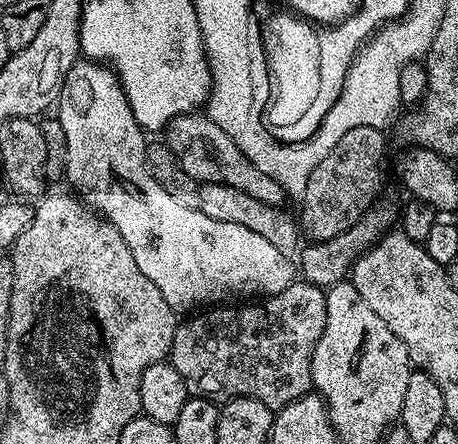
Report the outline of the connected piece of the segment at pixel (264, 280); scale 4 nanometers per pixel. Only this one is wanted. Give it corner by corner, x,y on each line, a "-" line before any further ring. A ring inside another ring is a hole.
101,61
74,63
72,69
65,74
65,82
61,84
61,94
55,104
55,118
63,125
63,137
67,137
65,179
74,187
70,188
76,192
86,207
92,207
97,214
104,215
108,223
115,225
115,229
119,229
119,237
123,237
123,241
127,241
127,249
131,249
131,257
135,257
135,265
139,265
141,272
155,284
155,289
159,289
159,293
163,293
163,301
167,301
167,305
171,305
173,311
193,313
198,309
208,308
210,305
221,305
226,301
240,300
237,299
240,295
268,297
275,293
283,293
283,289
287,289
287,285
294,283
294,260
288,255
279,253
279,249
275,249
275,245
271,245
271,241
267,241
267,237
262,237
259,233
247,229
247,225
235,225
235,221
215,221
215,217
207,217
207,213
203,213
198,208
179,205
179,201
174,201
163,189
163,185
159,185
155,181
155,177
149,171
149,166
145,164
146,132
142,131
140,125
135,121
135,113
131,113
131,105
127,101
125,90
121,88
117,72
112,67

